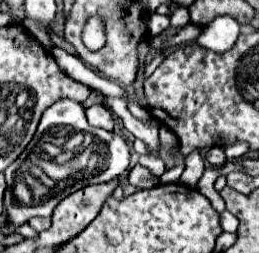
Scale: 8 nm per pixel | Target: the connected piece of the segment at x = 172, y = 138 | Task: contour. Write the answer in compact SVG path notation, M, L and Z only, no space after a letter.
M161 127L161 131L159 131L159 157L163 159L167 171L175 167L175 159L173 159L175 147L177 147L177 135L173 131L169 131L167 127Z

